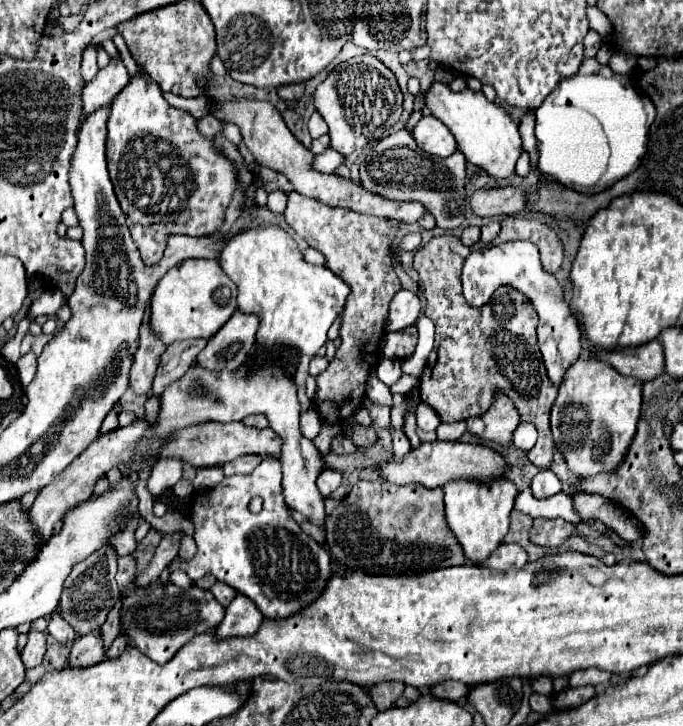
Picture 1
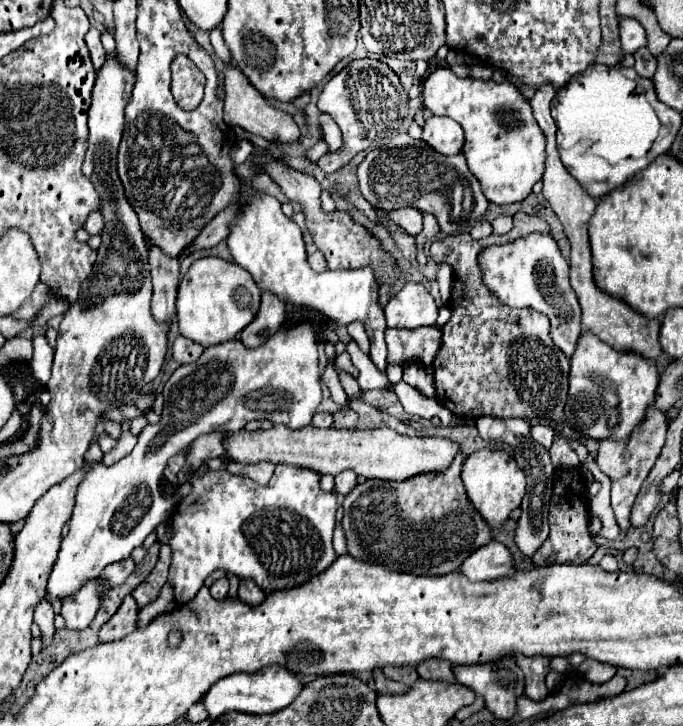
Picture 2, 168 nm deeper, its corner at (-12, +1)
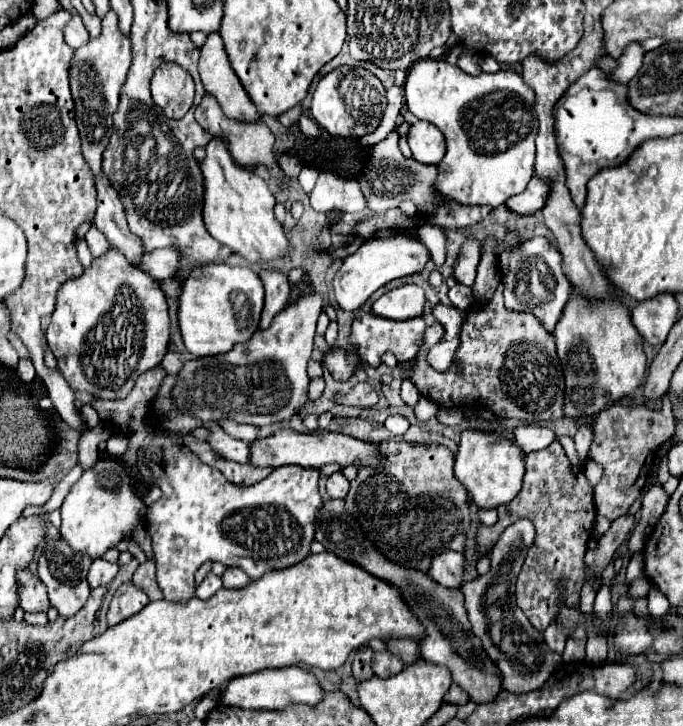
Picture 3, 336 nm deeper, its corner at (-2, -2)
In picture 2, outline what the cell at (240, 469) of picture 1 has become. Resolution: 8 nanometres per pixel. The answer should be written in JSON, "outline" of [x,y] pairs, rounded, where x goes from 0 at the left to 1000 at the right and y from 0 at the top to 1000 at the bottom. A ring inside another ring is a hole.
{"outline":[[[337,634],[334,642],[331,642],[334,650],[351,653],[351,656],[363,656],[366,661],[378,664],[381,669],[392,667],[392,661],[395,661],[401,645],[404,645],[404,642],[398,642],[398,639],[392,639],[392,636],[381,636],[381,639],[378,639],[378,636],[375,636],[375,639],[351,639],[351,636],[340,636],[340,634]]]}

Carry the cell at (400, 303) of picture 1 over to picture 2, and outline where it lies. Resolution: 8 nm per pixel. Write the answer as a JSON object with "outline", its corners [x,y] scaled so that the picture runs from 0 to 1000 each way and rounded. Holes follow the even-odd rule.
{"outline":[[[594,391],[562,421],[568,452],[603,453],[638,446],[641,421],[618,391]]]}

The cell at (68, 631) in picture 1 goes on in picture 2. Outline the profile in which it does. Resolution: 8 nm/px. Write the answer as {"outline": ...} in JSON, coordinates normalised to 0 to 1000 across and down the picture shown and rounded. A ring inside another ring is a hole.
{"outline":[[[135,799],[120,810],[120,815],[111,815],[111,821],[94,826],[88,846],[94,848],[100,868],[123,868],[135,857],[146,835],[143,815],[146,807],[141,804],[141,799]]]}

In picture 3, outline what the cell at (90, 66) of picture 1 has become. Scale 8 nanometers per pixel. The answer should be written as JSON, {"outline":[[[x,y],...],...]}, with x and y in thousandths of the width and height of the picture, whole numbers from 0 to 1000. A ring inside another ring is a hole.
{"outline":[[[108,21],[108,23],[100,29],[100,34],[94,37],[94,54],[97,54],[97,59],[100,59],[105,67],[120,65],[120,59],[126,59],[126,54],[132,54],[132,48],[129,48],[129,43],[123,40],[117,23]]]}

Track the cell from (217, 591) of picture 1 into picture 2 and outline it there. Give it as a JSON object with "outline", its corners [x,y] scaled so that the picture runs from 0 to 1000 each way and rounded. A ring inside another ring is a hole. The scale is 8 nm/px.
{"outline":[[[322,796],[322,799],[316,799],[316,802],[307,807],[307,818],[310,818],[310,824],[316,824],[316,826],[328,826],[328,824],[334,821],[334,810],[337,810],[334,796]]]}

